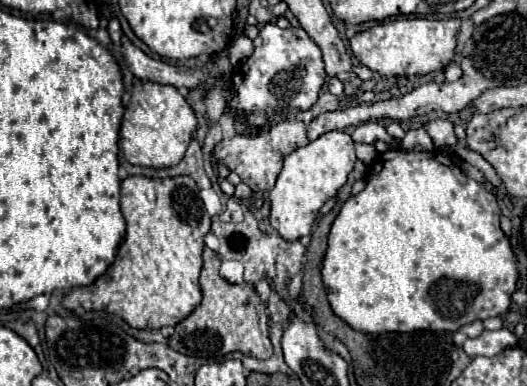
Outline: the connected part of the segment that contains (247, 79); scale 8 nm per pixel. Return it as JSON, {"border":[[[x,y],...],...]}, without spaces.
{"border":[[[265,24],[253,40],[255,52],[247,60],[247,74],[233,84],[233,108],[253,116],[253,126],[263,126],[275,112],[307,110],[317,102],[317,94],[325,82],[325,66],[321,48],[303,28],[281,30],[277,24]]]}

